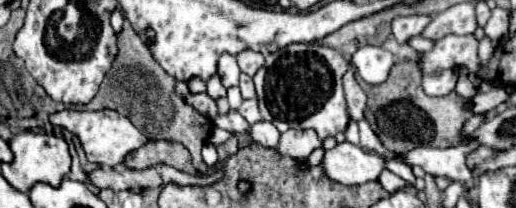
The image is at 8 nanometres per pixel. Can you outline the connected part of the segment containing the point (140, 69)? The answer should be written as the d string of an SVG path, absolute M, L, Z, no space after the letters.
M125 20L123 30L117 34L117 56L105 74L105 80L99 86L99 92L89 104L81 106L69 106L69 108L81 108L81 110L115 110L127 116L149 140L171 140L171 142L181 142L191 158L193 158L193 168L201 174L207 172L207 166L201 158L201 148L205 140L209 140L209 134L213 130L213 122L199 114L193 106L189 106L175 90L177 80L169 76L157 60L153 60L149 48L141 42L141 38L133 32L131 24Z

